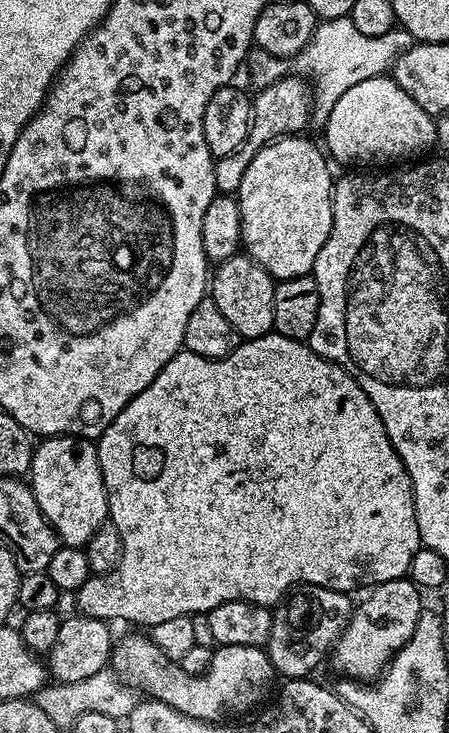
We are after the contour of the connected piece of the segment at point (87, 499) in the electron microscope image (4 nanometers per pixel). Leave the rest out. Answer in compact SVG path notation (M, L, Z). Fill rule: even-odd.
M83 436L43 437L32 449L30 483L34 498L46 518L46 522L50 522L50 526L56 531L61 545L83 549L90 542L92 535L109 519L108 485L102 478L96 444L93 441L85 440Z

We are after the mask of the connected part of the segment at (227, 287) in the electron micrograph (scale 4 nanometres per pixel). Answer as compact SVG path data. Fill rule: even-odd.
M246 254L231 256L226 262L215 265L210 276L210 299L216 303L222 315L238 330L242 338L253 340L259 336L269 335L273 331L274 322L274 290L277 281L271 274L258 266Z

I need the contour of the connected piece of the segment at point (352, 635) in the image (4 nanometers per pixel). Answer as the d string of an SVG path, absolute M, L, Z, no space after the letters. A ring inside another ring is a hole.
M410 578L382 582L371 589L364 601L355 605L347 626L336 639L330 653L330 665L341 677L372 682L388 667L388 661L414 634L422 611L421 589Z

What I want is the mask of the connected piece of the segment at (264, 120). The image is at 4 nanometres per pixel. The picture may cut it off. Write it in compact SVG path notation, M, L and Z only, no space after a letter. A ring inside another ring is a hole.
M295 74L283 76L278 82L259 89L252 96L252 121L250 130L246 134L246 142L242 142L242 146L238 146L238 150L230 154L215 157L214 182L217 193L239 193L242 186L242 174L246 174L246 166L254 162L254 154L258 154L258 150L282 139L283 136L303 133L305 131L303 128L312 120L313 103L314 92L309 81Z

